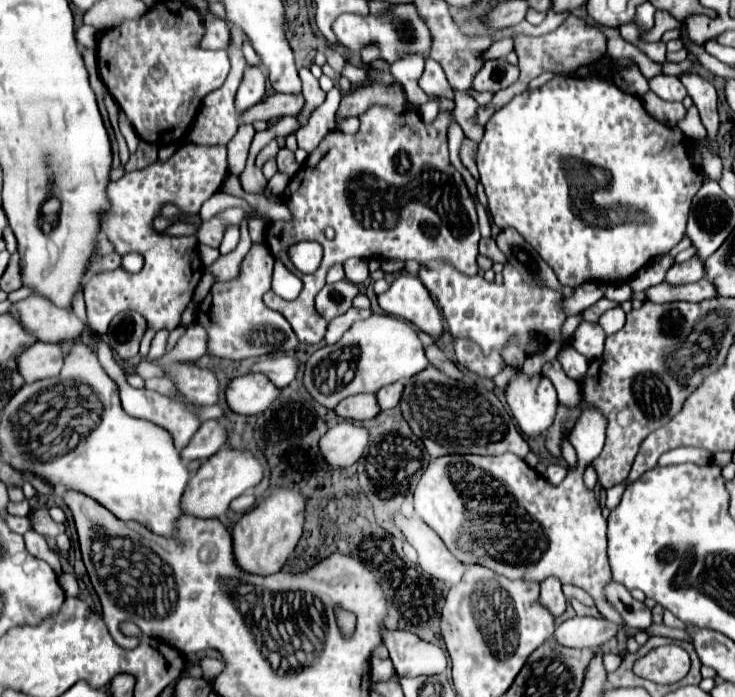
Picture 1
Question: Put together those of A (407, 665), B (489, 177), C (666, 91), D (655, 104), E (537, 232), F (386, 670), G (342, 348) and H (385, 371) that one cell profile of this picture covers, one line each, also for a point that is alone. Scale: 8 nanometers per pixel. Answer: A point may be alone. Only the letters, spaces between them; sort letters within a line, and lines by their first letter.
A
B E
C
D
F
G H

